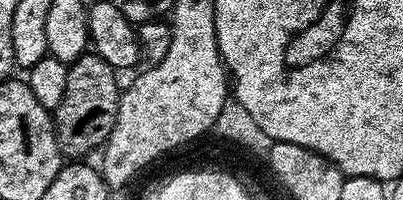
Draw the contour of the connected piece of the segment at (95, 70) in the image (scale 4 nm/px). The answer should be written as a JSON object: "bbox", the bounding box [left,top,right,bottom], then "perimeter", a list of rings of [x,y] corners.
{"bbox":[53,54,121,158],"perimeter":[[[84,54],[78,56],[67,70],[67,81],[65,82],[65,94],[61,102],[53,110],[55,122],[55,137],[59,143],[59,151],[67,158],[87,158],[91,151],[102,149],[107,143],[111,128],[119,113],[119,97],[121,89],[116,69],[109,66],[100,56]]]}

